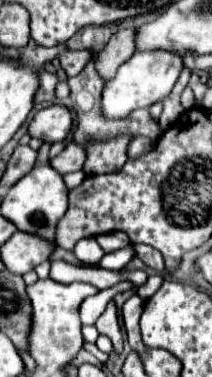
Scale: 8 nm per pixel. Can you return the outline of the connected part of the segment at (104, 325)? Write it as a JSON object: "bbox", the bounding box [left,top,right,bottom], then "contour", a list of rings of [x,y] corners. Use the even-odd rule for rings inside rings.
{"bbox":[96,301,122,353],"contour":[[[110,301],[108,307],[106,307],[106,311],[98,317],[96,329],[98,329],[98,333],[110,337],[110,341],[112,341],[112,345],[114,345],[114,353],[122,353],[122,333],[120,333],[118,313],[116,313],[114,301]]]}

